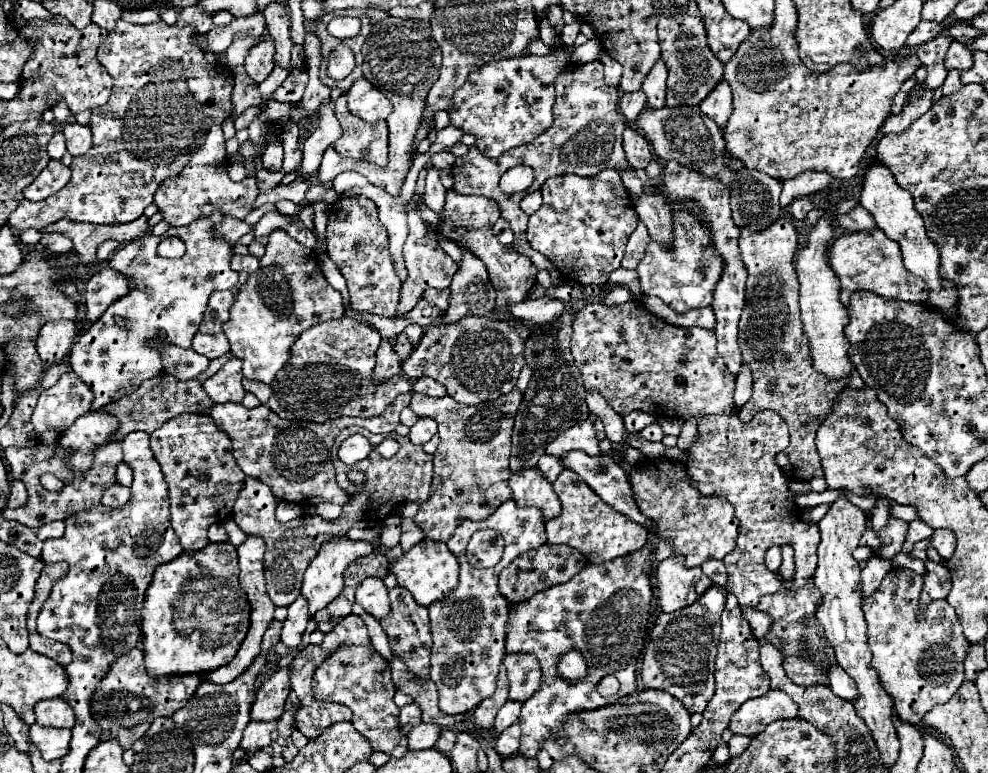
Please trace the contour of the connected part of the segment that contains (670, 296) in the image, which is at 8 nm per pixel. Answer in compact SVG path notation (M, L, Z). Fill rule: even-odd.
M673 210L675 240L671 246L661 246L651 242L647 246L645 258L637 266L641 292L647 296L659 296L671 310L685 314L691 308L709 306L713 300L715 284L721 276L721 258L711 246L709 230L687 210Z

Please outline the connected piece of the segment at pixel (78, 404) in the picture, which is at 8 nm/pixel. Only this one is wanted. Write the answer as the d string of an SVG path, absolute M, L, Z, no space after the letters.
M63 374L55 386L41 392L39 402L31 414L31 422L33 428L37 430L37 438L41 438L43 442L55 442L57 436L61 436L79 416L91 410L91 402L93 402L93 394L85 386L85 382L81 382L81 378L75 374Z

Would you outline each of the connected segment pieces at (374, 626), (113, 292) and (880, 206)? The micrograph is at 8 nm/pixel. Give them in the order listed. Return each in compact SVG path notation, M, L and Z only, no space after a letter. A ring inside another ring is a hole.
M391 588L389 590L389 600L391 600L391 612L385 618L379 620L381 624L371 614L367 614L359 604L353 606L353 612L357 616L361 616L363 622L367 624L373 648L379 652L381 658L391 660L393 656L397 656L405 662L407 672L411 672L419 682L429 682L429 660L431 660L431 648L433 648L429 612L427 612L427 608L421 608L405 588ZM387 636L389 636L389 640L387 640Z
M103 266L97 274L93 274L85 288L87 318L91 322L99 320L107 306L111 306L117 298L123 298L129 292L129 286L131 278L125 278L125 274L117 274L109 266Z
M871 158L869 164L865 166L863 190L861 190L859 204L873 214L877 228L881 228L891 240L899 242L905 268L911 274L919 276L929 286L927 306L937 310L939 314L945 314L953 322L953 306L957 306L957 286L953 286L953 282L945 282L945 278L939 276L941 258L939 258L937 244L929 242L923 218L921 218L921 214L917 214L911 194L907 190L903 190L901 186L897 186L891 170L885 164L881 164L877 158Z

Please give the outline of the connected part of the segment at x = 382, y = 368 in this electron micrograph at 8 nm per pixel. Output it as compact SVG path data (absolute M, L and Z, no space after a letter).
M395 338L381 342L381 346L377 350L377 364L373 370L375 382L383 382L383 380L389 380L389 378L401 374L401 360L397 358L393 344L395 344Z

